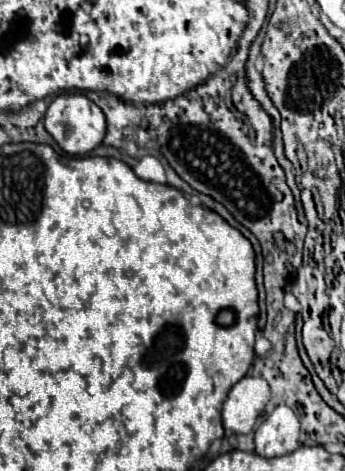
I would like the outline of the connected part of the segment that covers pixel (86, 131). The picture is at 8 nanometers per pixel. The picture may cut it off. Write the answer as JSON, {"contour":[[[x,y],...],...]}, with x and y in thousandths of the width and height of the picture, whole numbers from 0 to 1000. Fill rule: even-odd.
{"contour":[[[186,197],[186,202],[168,202],[139,223],[139,236],[133,236],[133,248],[128,248],[128,270],[168,299],[168,308],[191,325],[249,329],[278,308],[296,304],[296,295],[307,287],[307,248],[296,240],[296,231],[272,214],[261,214],[249,202],[238,202],[238,197]],[[191,270],[203,274],[197,282],[191,282]]]}

